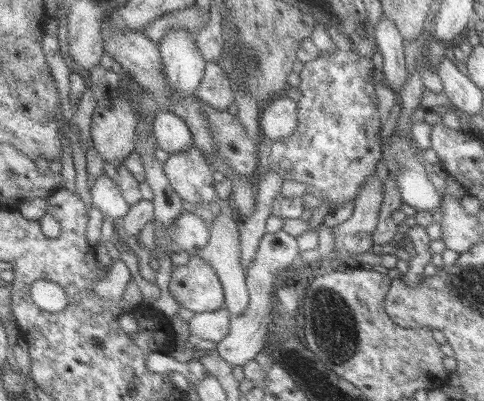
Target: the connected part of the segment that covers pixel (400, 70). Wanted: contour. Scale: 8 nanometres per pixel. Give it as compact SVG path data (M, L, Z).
M381 16L381 20L373 28L373 34L376 46L383 56L382 75L387 86L393 92L399 91L410 74L405 67L404 38L387 16Z

